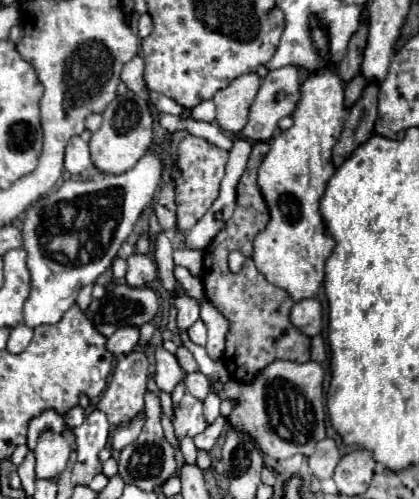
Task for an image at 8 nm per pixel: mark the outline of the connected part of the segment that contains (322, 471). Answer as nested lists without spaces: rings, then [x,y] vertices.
[[[324,438],[316,446],[316,452],[308,458],[308,466],[310,466],[312,474],[320,480],[322,478],[332,478],[334,468],[336,468],[338,462],[340,462],[340,454],[338,454],[338,448],[336,448],[332,438]]]

